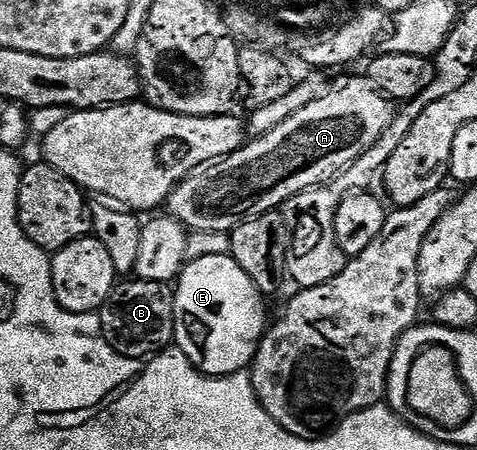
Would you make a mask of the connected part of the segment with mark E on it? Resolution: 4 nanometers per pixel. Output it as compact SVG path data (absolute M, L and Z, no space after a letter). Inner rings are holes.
M222 255L221 257L201 257L201 261L193 261L187 263L183 270L179 272L179 278L173 287L175 293L175 338L174 346L185 353L185 357L189 357L189 361L197 370L202 371L204 375L232 375L238 371L245 371L250 368L251 362L255 359L255 350L259 348L259 342L269 326L269 318L267 319L267 307L263 292L257 289L257 285L245 273L245 269L241 269L241 265L237 265L237 261L232 259L230 255Z

